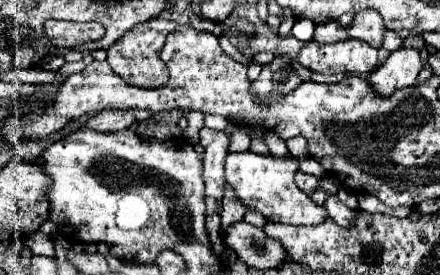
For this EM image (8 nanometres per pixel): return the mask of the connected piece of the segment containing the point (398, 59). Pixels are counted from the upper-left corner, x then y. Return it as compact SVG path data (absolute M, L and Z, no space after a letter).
M397 49L389 55L389 59L379 65L371 75L369 75L369 85L373 87L375 95L379 97L389 97L397 89L411 87L421 71L421 57L415 49Z

